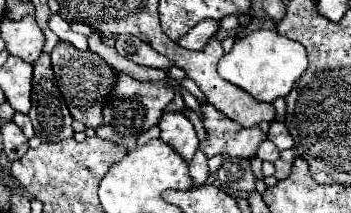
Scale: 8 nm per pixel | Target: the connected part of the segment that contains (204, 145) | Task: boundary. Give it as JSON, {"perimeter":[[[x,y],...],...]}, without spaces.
{"perimeter":[[[201,103],[203,127],[207,131],[207,139],[201,141],[201,151],[207,157],[227,155],[227,157],[255,157],[259,143],[265,139],[265,133],[259,127],[243,129],[235,125],[235,121],[227,121],[223,113],[219,113],[209,103]]]}

